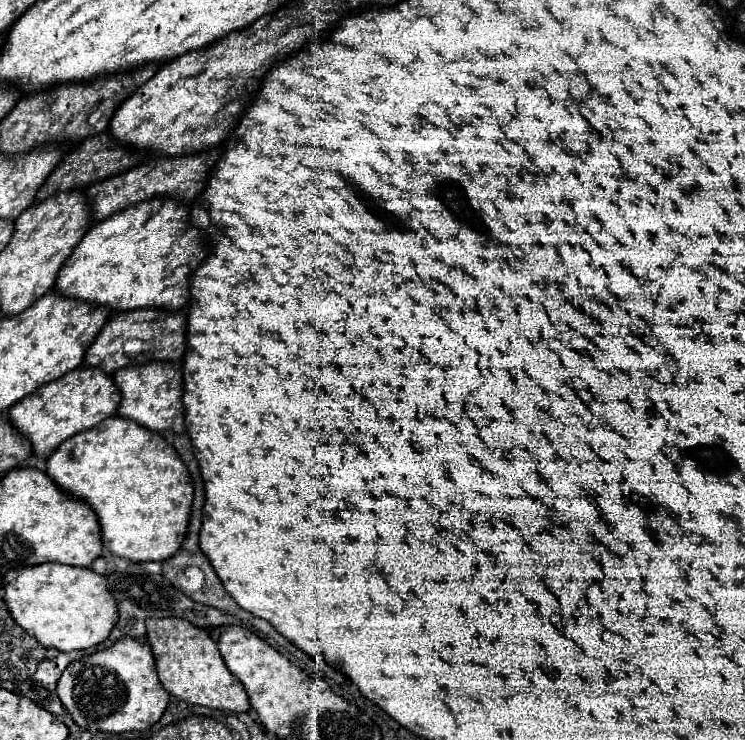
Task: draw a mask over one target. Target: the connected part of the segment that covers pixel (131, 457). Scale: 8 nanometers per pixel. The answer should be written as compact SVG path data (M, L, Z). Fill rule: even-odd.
M108 417L96 427L66 439L46 461L46 473L68 495L84 499L98 517L104 547L118 557L134 563L164 561L172 557L186 535L192 505L190 475L176 449L158 433L146 431L138 423L122 417Z

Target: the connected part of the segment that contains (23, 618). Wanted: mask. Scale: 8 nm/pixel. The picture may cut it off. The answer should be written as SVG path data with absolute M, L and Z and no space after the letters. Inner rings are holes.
M42 563L24 569L10 569L2 577L4 603L10 617L42 647L58 651L88 649L102 643L116 619L116 601L108 591L106 577L86 567Z

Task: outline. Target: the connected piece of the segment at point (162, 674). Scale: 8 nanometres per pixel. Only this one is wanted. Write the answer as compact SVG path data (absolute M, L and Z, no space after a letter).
M166 617L166 619L148 619L148 643L156 659L156 671L162 687L192 705L204 705L210 709L222 711L248 711L248 695L242 683L228 671L216 643L210 639L208 631L198 629L186 619Z

